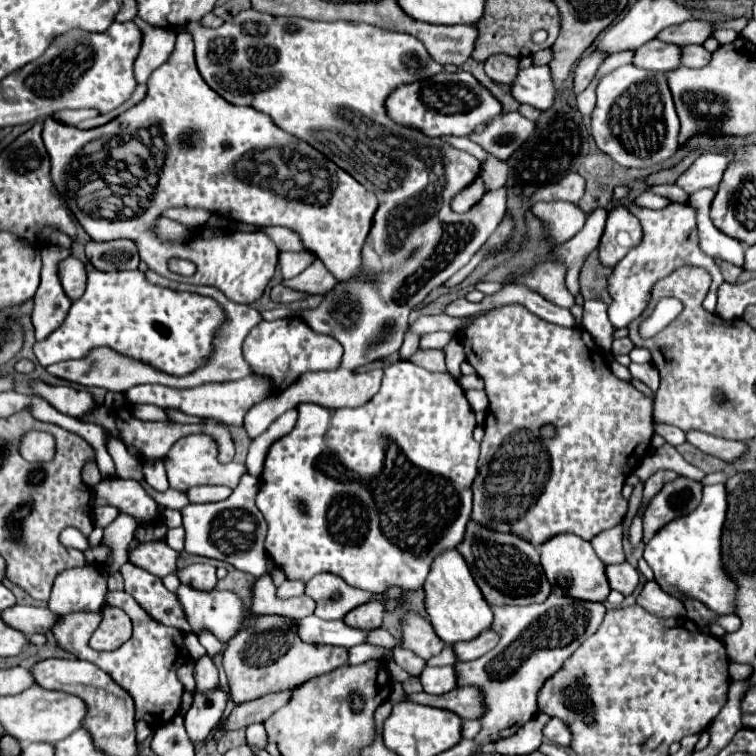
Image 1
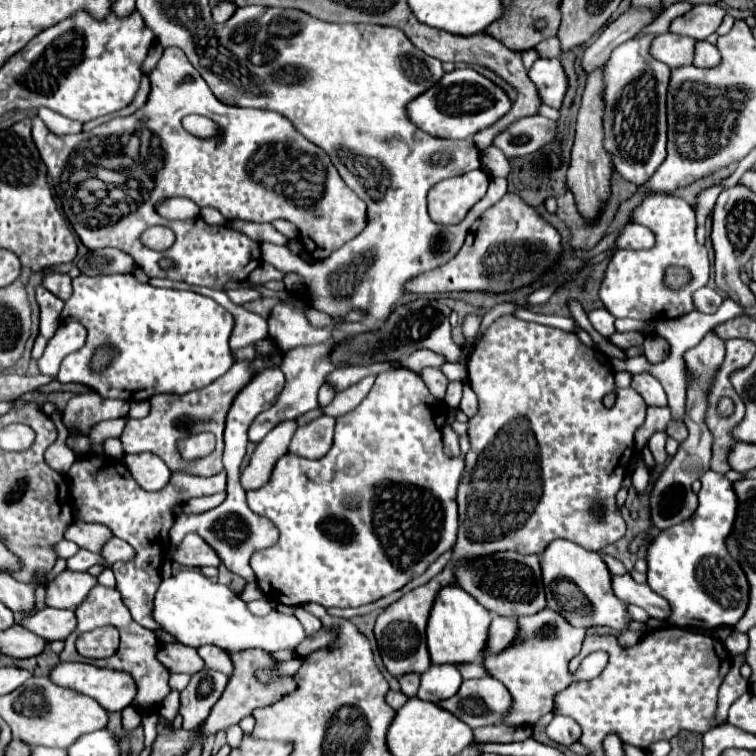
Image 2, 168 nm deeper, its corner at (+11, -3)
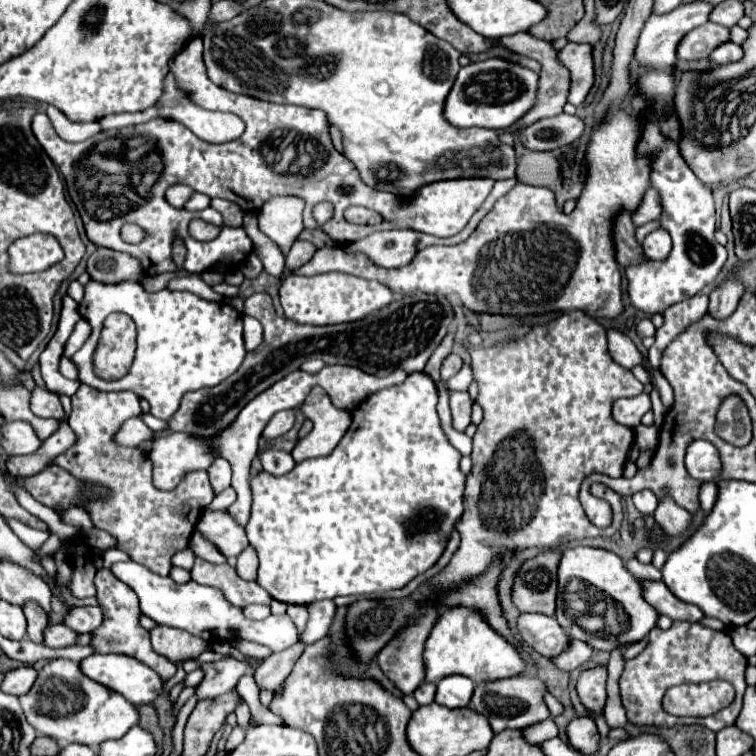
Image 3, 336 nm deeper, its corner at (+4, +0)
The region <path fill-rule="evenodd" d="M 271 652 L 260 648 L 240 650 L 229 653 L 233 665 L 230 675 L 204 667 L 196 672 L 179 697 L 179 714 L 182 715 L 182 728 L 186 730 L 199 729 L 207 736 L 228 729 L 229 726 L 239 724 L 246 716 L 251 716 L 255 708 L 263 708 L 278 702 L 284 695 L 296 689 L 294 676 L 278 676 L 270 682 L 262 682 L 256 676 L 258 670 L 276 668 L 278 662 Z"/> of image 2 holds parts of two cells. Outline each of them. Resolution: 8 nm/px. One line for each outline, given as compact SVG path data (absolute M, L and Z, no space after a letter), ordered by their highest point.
M260 648L240 650L229 653L230 661L233 665L233 672L228 677L226 689L218 699L218 702L212 707L212 711L202 726L200 731L207 736L213 736L217 732L228 729L229 726L239 724L240 720L246 716L251 716L255 708L263 708L278 702L284 695L289 694L296 689L297 683L294 676L278 676L270 682L262 682L256 676L258 670L264 668L276 668L278 662L274 660L271 652Z
M204 667L196 672L179 697L182 728L199 729L226 689L229 675Z

